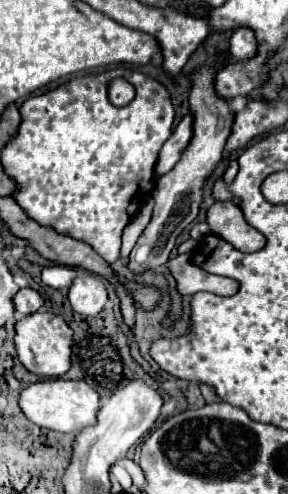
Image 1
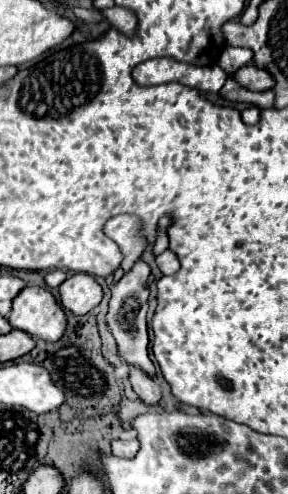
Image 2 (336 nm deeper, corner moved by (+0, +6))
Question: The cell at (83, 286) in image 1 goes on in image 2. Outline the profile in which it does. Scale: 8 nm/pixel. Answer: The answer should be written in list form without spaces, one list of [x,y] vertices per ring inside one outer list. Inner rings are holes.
[[[73,274],[61,286],[61,306],[73,314],[87,314],[101,302],[101,286],[89,274]]]

